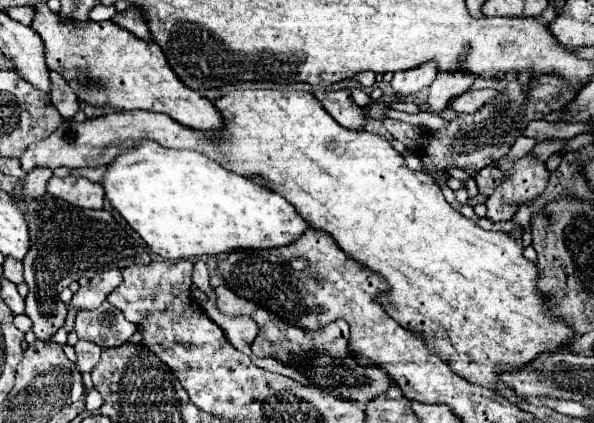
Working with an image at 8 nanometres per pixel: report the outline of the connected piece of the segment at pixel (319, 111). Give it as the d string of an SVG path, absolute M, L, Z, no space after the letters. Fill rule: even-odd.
M233 89L227 93L231 95L215 101L215 107L223 117L223 127L219 131L203 133L187 129L163 113L149 111L119 111L83 123L65 121L55 133L33 143L23 153L23 171L35 167L97 167L111 161L111 157L103 159L103 153L115 153L125 141L139 143L141 139L151 139L161 147L197 149L219 161L227 171L243 177L251 179L257 175L261 177L263 187L285 195L313 229L327 231L345 255L379 273L391 285L391 291L381 293L379 301L399 325L419 333L427 347L431 347L439 359L449 363L459 377L493 389L507 401L519 405L515 391L501 381L501 375L521 371L527 361L535 361L543 353L551 355L563 351L565 345L577 337L563 319L559 321L551 315L551 303L539 295L539 269L535 269L533 261L525 259L521 237L517 239L503 231L485 231L465 215L457 213L445 201L439 185L435 185L427 173L409 169L385 137L371 131L349 131L341 127L323 109L315 95L307 91Z

